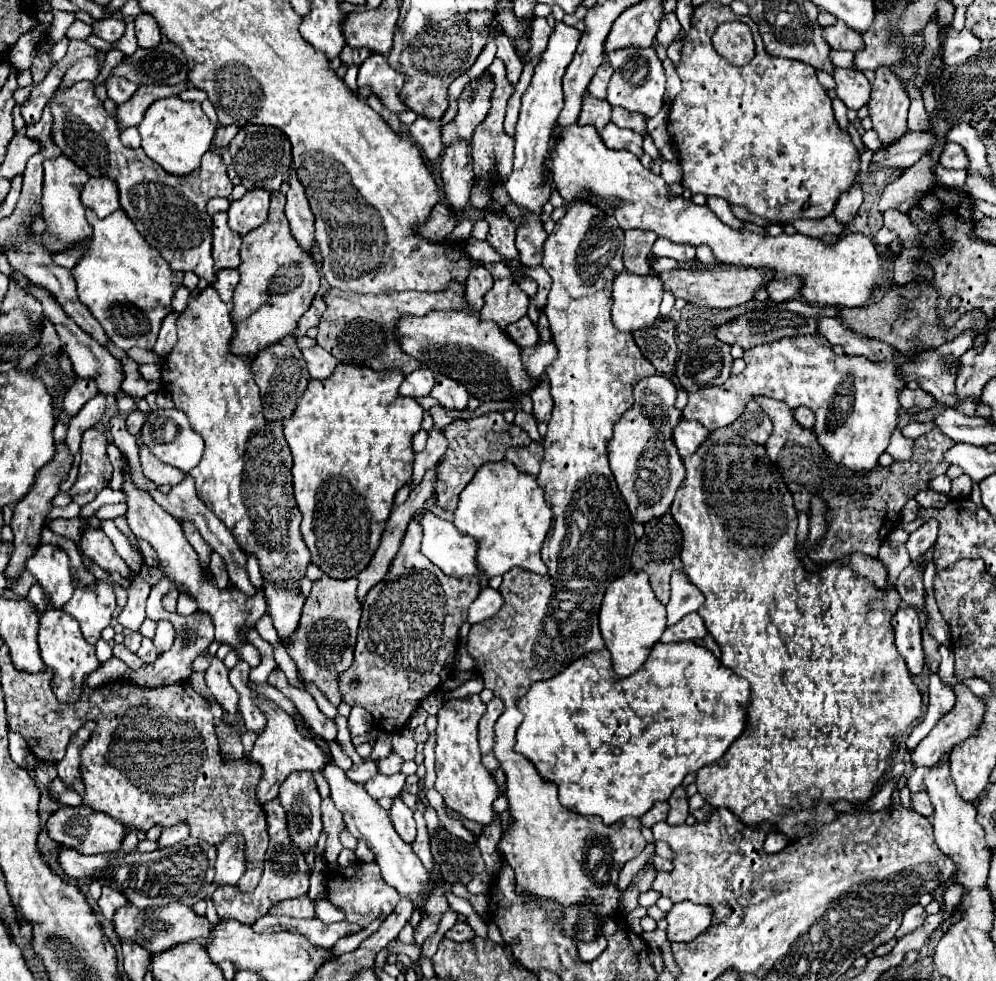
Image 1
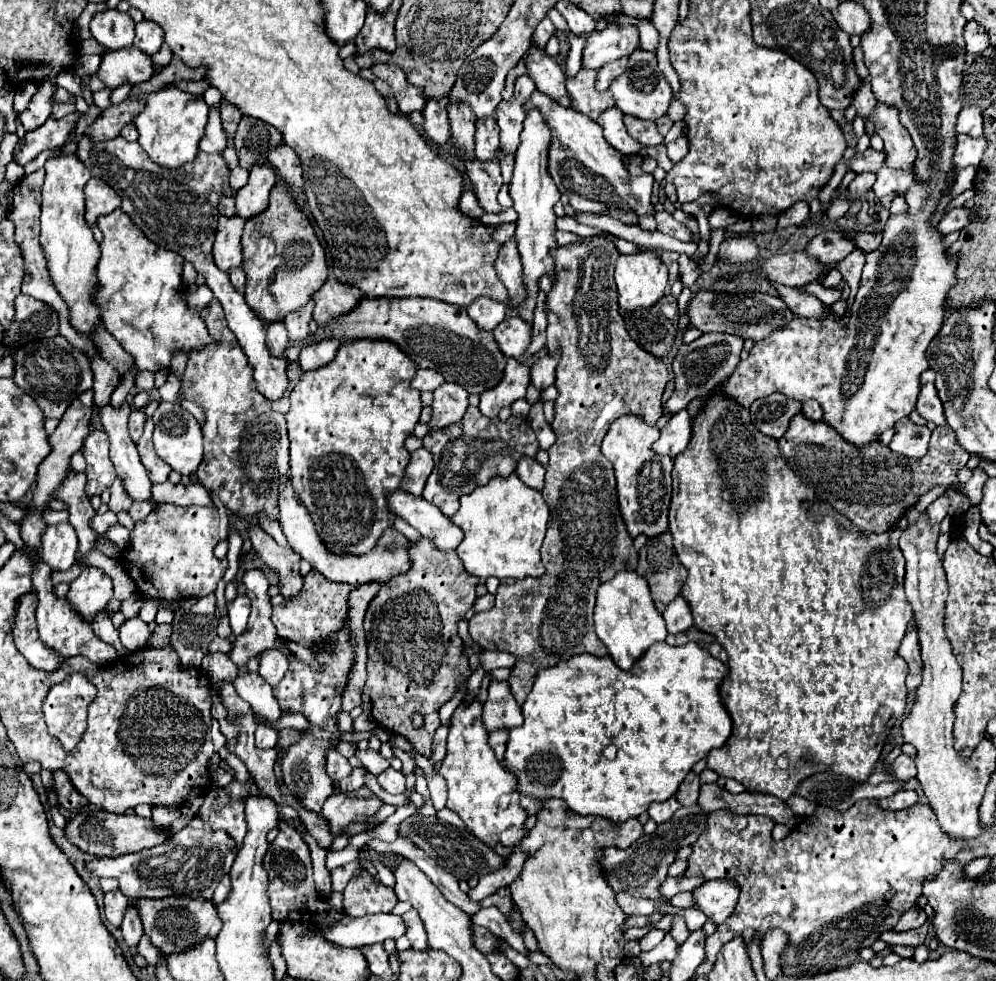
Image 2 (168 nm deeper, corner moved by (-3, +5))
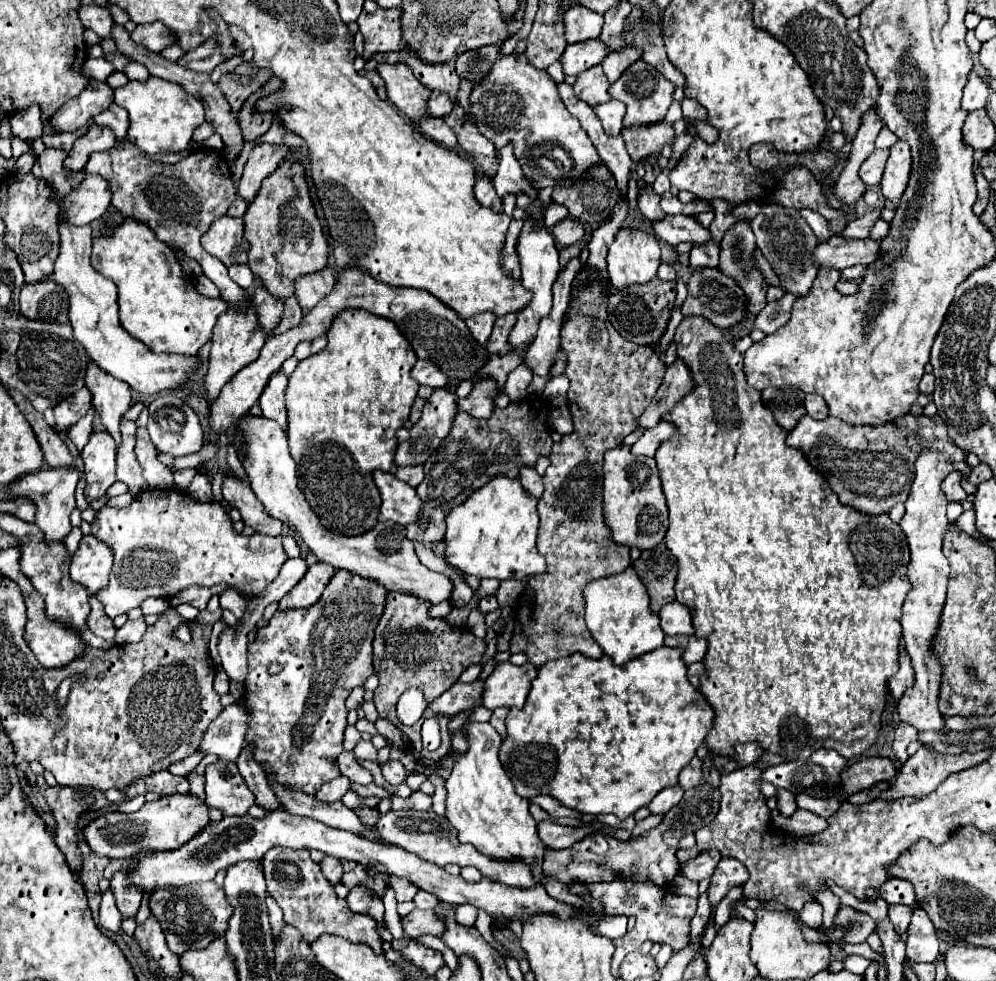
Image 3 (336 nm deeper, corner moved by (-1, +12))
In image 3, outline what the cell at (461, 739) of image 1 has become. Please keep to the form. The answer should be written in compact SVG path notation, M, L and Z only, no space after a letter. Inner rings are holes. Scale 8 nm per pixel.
M470 724L466 730L468 752L456 756L454 770L446 780L446 818L458 830L462 844L472 844L492 860L524 860L532 866L532 876L542 876L546 846L536 834L536 820L528 810L528 800L514 792L514 784L504 772L498 750L502 738L490 724Z

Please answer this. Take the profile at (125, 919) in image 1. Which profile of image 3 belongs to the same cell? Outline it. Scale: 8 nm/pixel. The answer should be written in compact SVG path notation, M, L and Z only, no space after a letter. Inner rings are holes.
M216 882L188 884L184 888L160 888L160 892L154 892L150 898L150 910L164 928L168 948L178 956L186 950L202 950L214 938L224 936L232 916L232 906L224 896L224 888Z

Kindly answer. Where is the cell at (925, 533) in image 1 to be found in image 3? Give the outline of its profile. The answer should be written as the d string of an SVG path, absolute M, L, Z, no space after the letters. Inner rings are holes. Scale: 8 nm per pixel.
M952 472L944 482L942 482L942 490L944 490L944 494L946 494L946 498L948 500L956 500L956 502L962 502L962 500L966 500L966 492L964 492L964 488L962 488L962 472Z

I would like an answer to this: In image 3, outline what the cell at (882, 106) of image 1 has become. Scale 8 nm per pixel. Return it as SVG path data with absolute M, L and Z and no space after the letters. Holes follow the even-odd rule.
M900 140L890 148L890 158L886 162L886 170L880 182L884 198L890 200L894 206L898 206L900 196L908 186L908 180L910 180L910 152L908 144Z

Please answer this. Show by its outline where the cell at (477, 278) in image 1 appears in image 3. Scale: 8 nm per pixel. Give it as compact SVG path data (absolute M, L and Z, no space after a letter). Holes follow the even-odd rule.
M482 312L482 314L476 314L476 316L466 320L466 326L468 326L468 330L472 332L472 336L478 344L486 344L488 336L492 332L494 320L496 320L496 316L490 314L490 312Z

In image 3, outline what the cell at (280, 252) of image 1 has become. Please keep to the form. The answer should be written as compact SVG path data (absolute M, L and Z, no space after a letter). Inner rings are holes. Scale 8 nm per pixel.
M284 160L260 186L244 216L246 238L250 242L248 266L262 280L268 292L286 298L294 294L294 278L316 272L328 262L328 242L316 216L306 170L298 160Z

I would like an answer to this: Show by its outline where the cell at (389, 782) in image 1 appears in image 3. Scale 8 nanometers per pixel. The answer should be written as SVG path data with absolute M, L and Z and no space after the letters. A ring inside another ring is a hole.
M388 760L382 766L382 774L390 784L402 784L406 780L406 770L400 760Z

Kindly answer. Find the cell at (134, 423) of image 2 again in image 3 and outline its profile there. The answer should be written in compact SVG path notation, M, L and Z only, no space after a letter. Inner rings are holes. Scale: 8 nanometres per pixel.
M122 422L120 424L120 432L122 432L122 444L118 448L118 470L116 470L116 478L126 482L130 488L130 494L140 494L144 490L148 490L144 478L142 478L142 468L134 456L134 436L136 436L136 424L134 422Z

